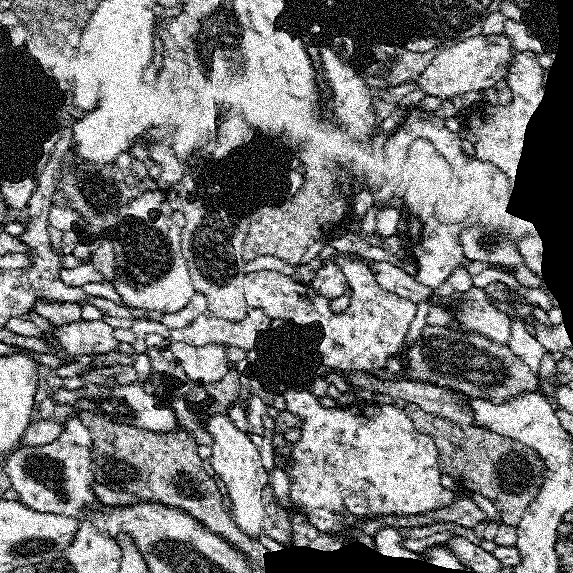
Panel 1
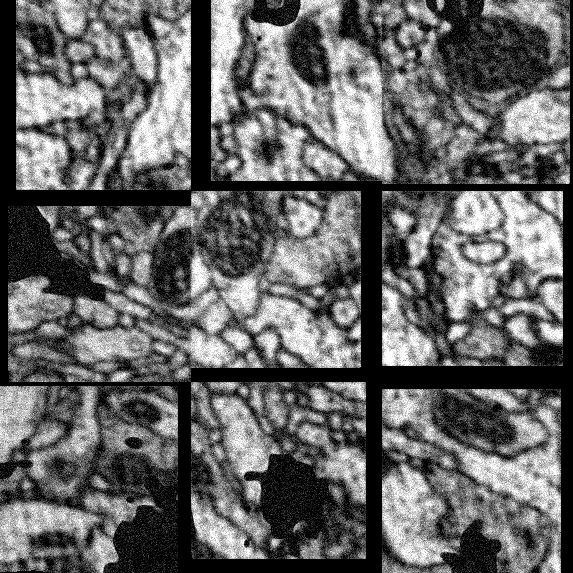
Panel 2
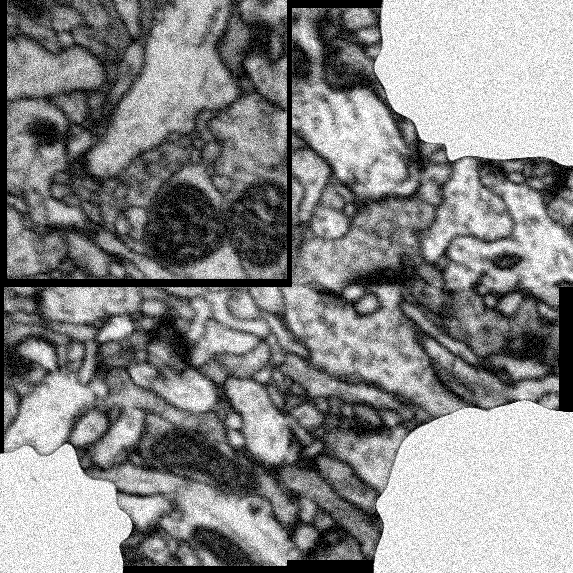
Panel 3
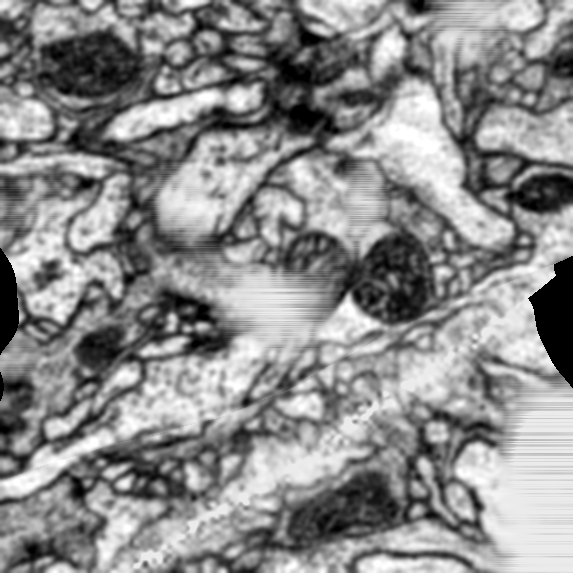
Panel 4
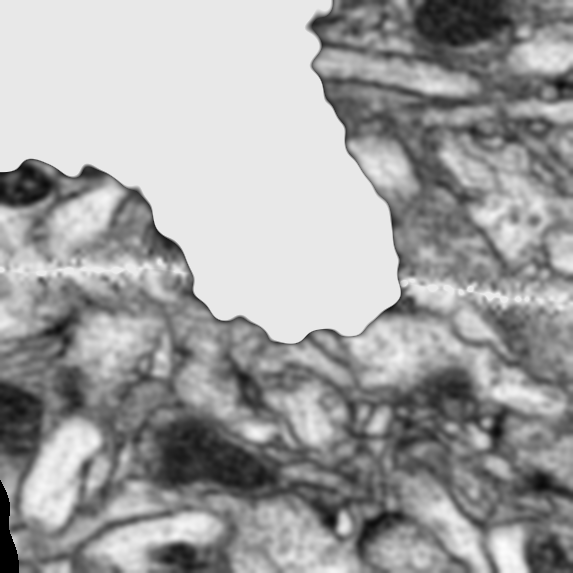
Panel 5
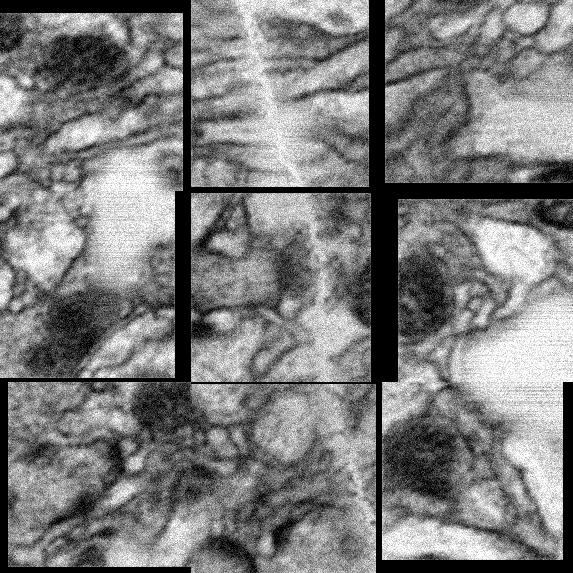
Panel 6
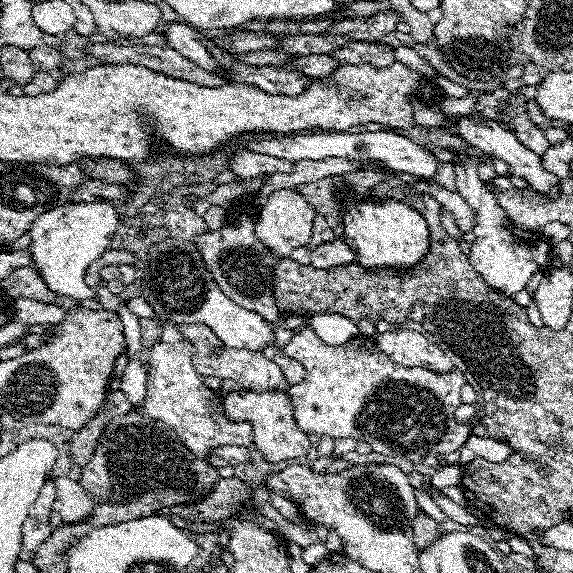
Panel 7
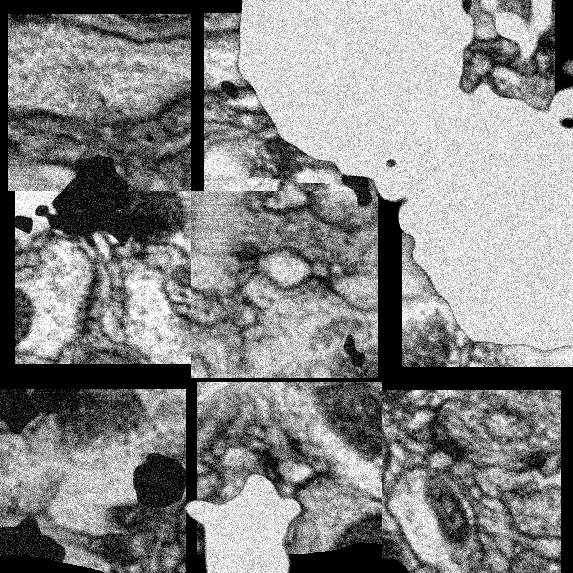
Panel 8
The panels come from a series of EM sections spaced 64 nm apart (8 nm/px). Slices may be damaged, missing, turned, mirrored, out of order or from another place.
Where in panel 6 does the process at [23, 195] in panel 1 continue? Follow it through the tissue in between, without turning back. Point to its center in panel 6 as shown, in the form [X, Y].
[513, 211]

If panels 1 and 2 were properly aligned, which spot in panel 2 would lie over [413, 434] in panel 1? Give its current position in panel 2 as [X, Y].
[428, 492]

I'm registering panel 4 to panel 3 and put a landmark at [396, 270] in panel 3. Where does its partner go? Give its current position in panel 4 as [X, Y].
[176, 292]

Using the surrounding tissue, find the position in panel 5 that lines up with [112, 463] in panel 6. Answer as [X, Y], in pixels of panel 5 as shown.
[504, 437]

